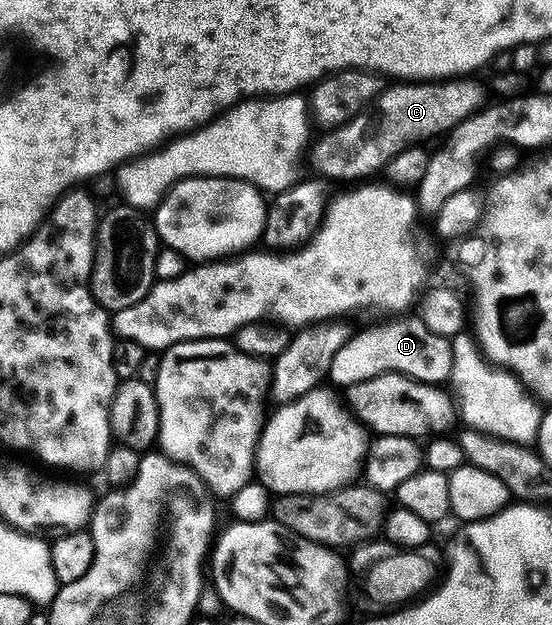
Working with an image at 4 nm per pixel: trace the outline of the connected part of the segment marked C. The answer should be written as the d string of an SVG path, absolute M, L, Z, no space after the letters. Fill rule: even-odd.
M450 78L448 80L431 80L428 82L397 82L394 83L394 88L386 87L375 101L375 109L377 108L377 113L373 113L373 110L361 112L358 116L356 116L355 119L349 120L347 123L342 124L341 127L328 129L328 131L324 133L325 137L323 137L317 145L315 145L316 143L312 145L311 156L313 152L314 166L322 172L322 174L320 173L322 177L330 176L330 178L333 180L353 180L349 182L357 182L362 178L372 177L369 176L372 174L372 172L380 173L382 169L384 169L385 165L388 164L389 160L391 158L395 158L395 154L399 154L403 150L407 150L408 148L412 148L414 146L424 145L426 143L424 140L429 140L432 138L432 136L439 135L440 132L445 132L444 134L452 133L453 128L459 122L463 122L468 116L474 116L476 112L480 112L482 108L486 107L487 99L485 100L485 88L480 84L479 81L473 79L477 78Z

